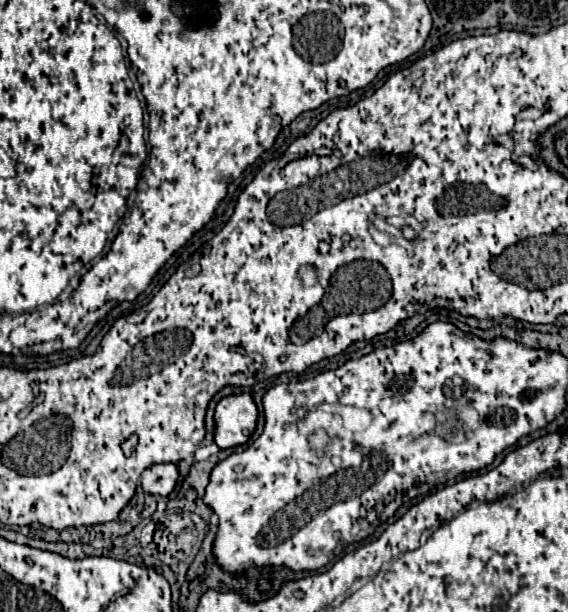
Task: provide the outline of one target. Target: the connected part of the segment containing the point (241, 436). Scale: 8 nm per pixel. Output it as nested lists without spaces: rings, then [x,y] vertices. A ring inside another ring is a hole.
[[[238,394],[222,398],[216,406],[216,434],[214,442],[222,448],[236,448],[244,446],[252,432],[256,430],[258,422],[258,408],[250,394]]]

